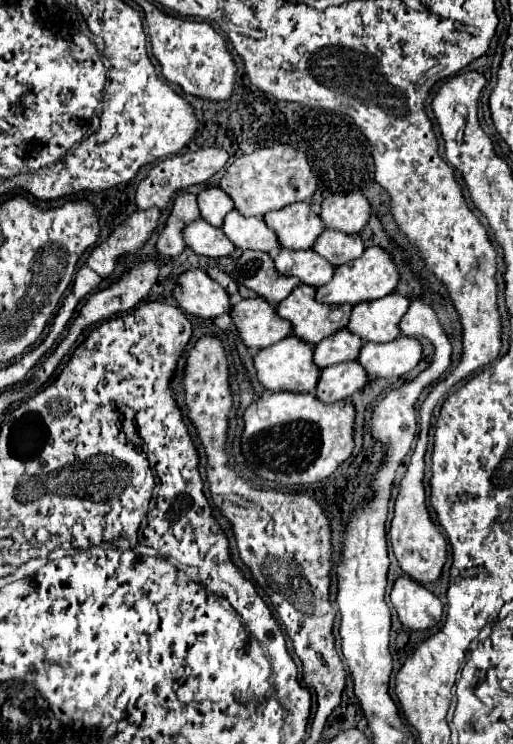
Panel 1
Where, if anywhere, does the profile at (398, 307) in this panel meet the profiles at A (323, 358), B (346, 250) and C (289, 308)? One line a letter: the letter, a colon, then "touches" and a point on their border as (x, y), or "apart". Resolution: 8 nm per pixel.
A: touches (355, 334)
B: apart
C: touches (349, 317)

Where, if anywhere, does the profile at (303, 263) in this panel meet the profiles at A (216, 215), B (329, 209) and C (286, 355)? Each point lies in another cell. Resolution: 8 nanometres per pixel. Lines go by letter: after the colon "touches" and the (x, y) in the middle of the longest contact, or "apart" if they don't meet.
A: apart
B: apart
C: apart

